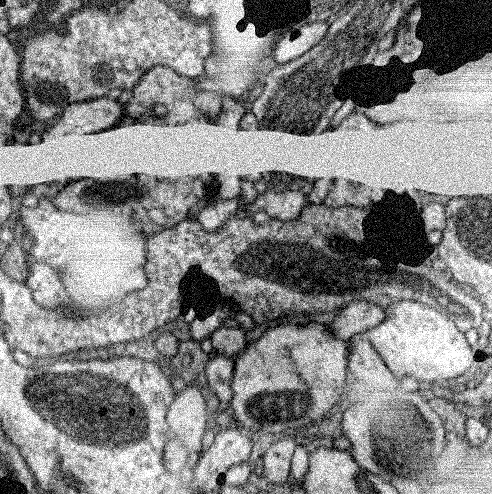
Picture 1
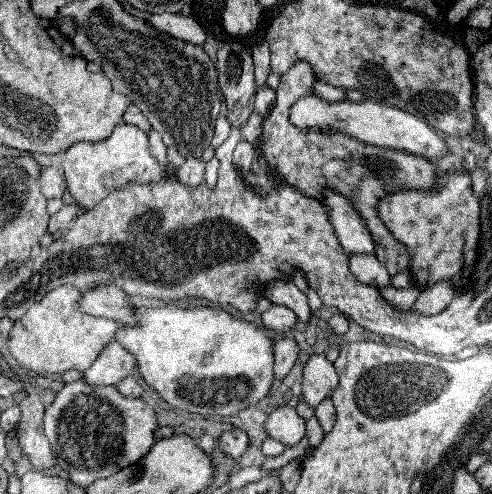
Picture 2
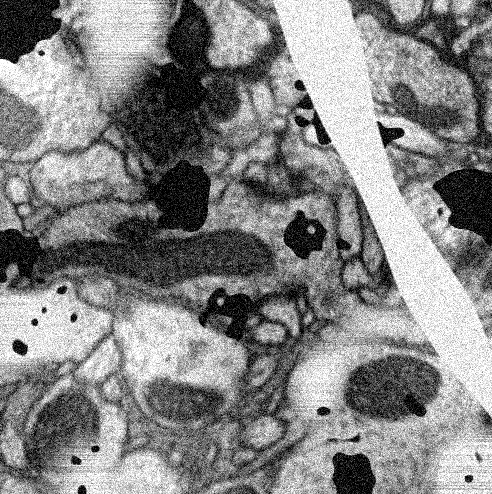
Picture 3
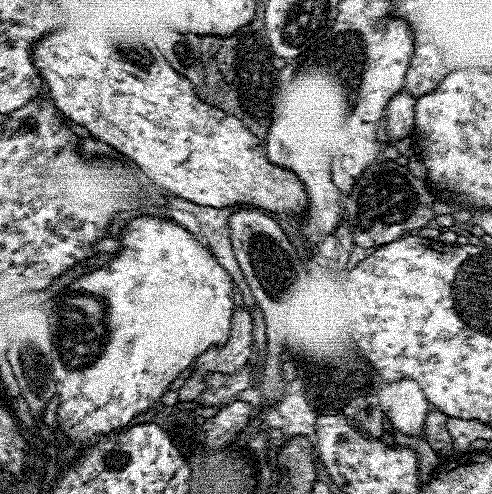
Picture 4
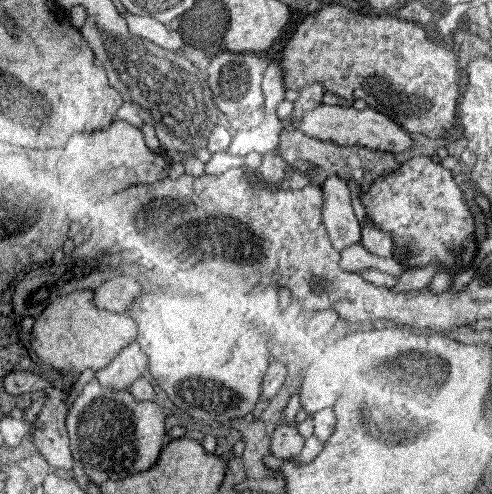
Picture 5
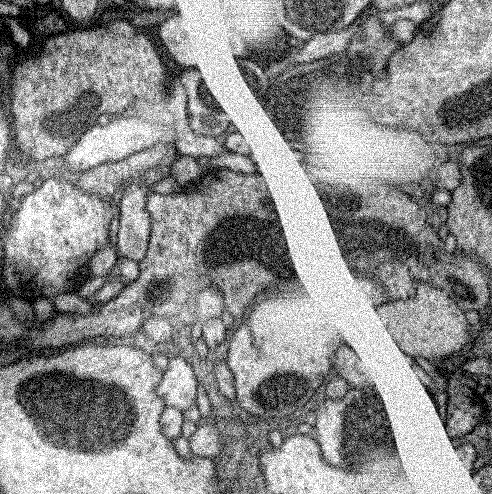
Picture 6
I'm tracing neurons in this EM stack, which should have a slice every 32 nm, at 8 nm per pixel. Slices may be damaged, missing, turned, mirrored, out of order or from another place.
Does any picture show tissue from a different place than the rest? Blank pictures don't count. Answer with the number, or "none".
4

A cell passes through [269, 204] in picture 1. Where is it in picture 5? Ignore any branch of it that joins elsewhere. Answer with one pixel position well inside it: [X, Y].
[195, 167]

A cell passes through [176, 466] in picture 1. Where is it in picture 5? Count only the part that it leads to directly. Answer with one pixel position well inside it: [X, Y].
[326, 421]

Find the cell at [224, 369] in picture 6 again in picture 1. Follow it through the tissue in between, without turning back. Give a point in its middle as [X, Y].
[219, 370]

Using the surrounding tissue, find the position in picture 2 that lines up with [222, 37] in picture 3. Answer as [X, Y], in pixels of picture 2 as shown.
[238, 3]

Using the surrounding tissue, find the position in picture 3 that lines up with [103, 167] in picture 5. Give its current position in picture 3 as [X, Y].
[77, 179]

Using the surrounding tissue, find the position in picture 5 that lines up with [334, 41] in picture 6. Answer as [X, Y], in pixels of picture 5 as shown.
[138, 23]

